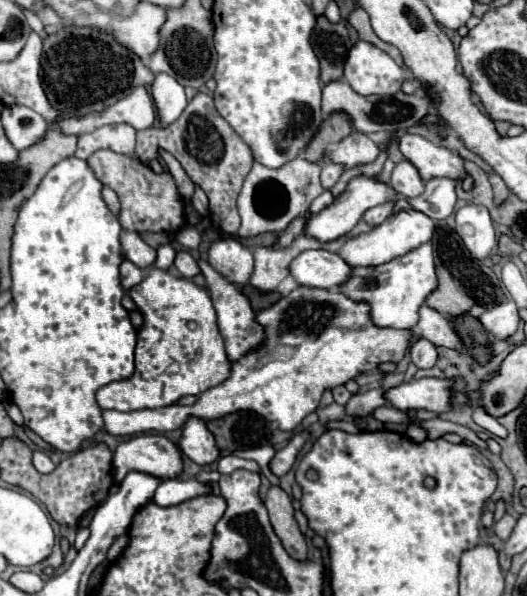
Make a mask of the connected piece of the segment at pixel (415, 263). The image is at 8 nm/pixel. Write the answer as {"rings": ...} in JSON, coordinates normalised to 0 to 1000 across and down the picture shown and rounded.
{"rings":[[[805,408],[793,418],[744,435],[740,441],[717,448],[679,448],[668,451],[660,471],[645,482],[668,505],[694,505],[702,512],[702,535],[717,549],[744,552],[786,552],[793,542],[793,518],[808,498],[827,485],[831,468],[824,455],[820,411]]]}

